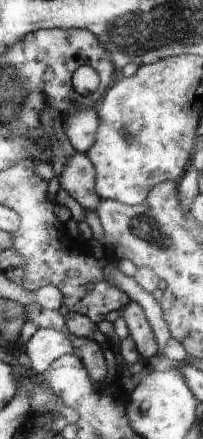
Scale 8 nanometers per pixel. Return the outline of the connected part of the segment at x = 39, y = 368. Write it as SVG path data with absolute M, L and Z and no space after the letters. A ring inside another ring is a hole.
M52 328L38 329L25 343L25 351L30 358L30 371L40 377L57 358L74 355L72 334Z

